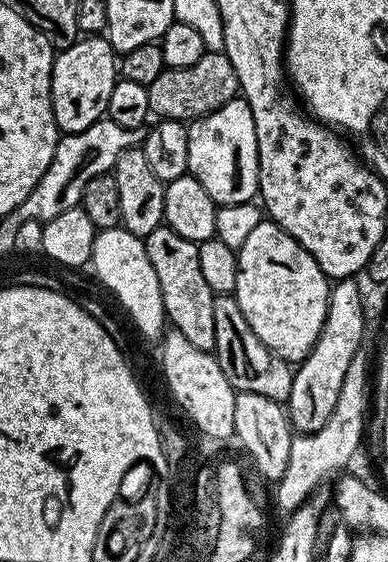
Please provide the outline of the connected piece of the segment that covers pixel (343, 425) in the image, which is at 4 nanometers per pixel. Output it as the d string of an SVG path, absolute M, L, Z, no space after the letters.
M361 347L349 363L337 395L333 413L318 431L299 433L292 436L289 460L285 473L276 482L277 503L285 513L295 511L320 488L320 483L333 471L345 466L355 455L363 437L365 411L369 409L369 355Z

